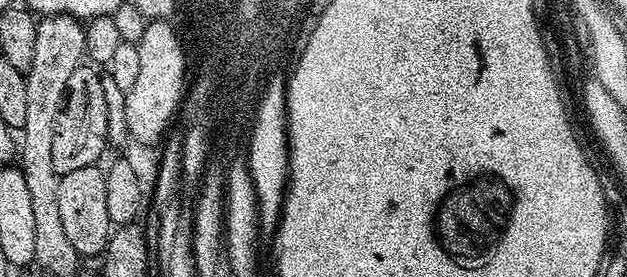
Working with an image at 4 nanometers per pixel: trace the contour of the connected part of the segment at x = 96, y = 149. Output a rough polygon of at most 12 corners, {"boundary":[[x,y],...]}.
{"boundary":[[95,67],[74,70],[54,122],[59,177],[96,164],[109,147]]}

